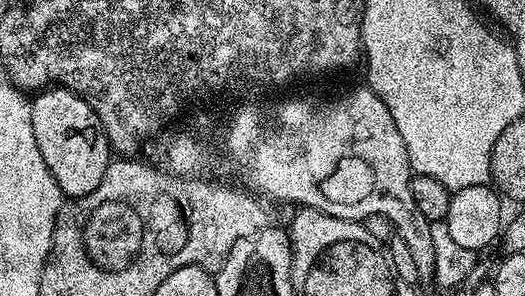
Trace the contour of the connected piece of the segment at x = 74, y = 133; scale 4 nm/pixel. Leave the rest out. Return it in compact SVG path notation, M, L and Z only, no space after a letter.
M51 86L38 91L30 99L30 103L33 136L37 140L37 148L41 148L41 160L45 160L49 172L53 172L53 180L57 180L61 192L68 199L80 198L93 192L93 188L101 184L109 161L107 137L103 135L103 127L99 125L99 118L93 112L93 108L89 108L84 98L63 86Z

